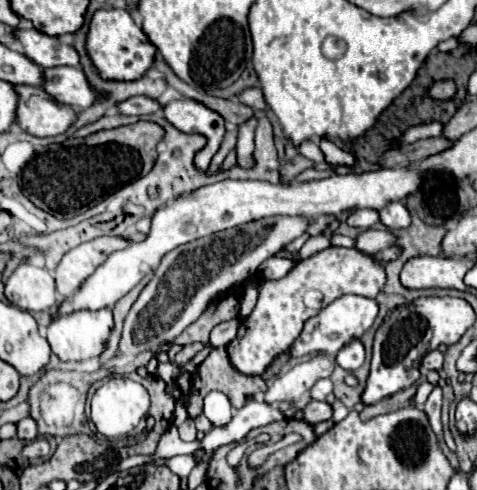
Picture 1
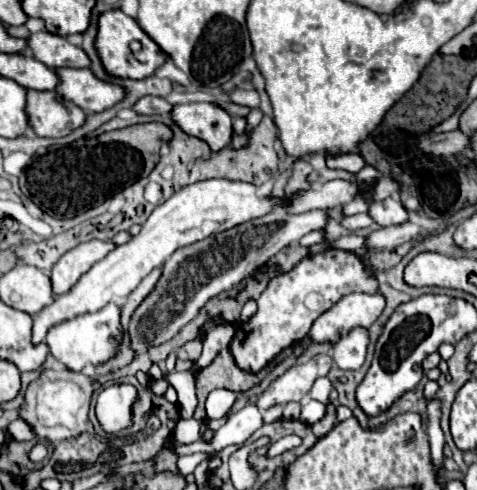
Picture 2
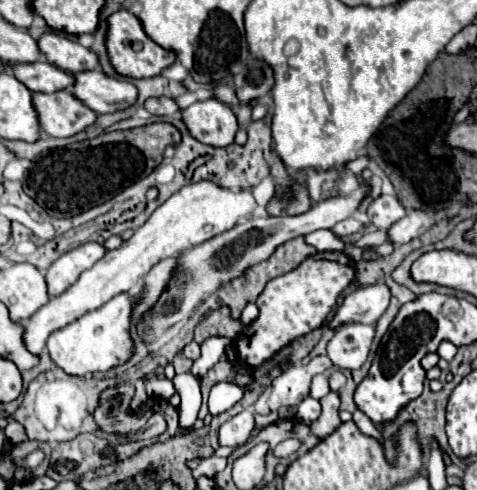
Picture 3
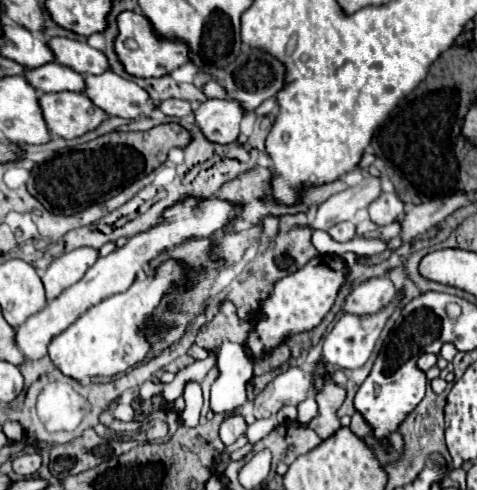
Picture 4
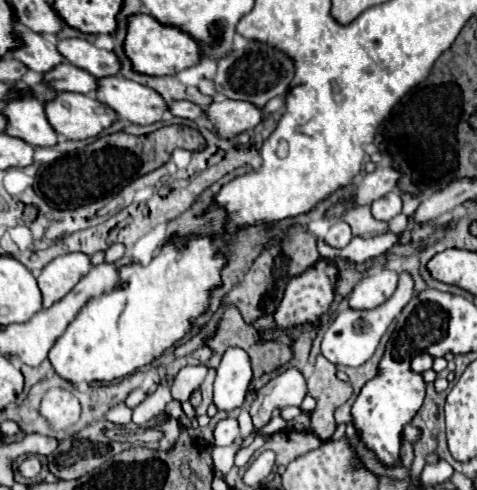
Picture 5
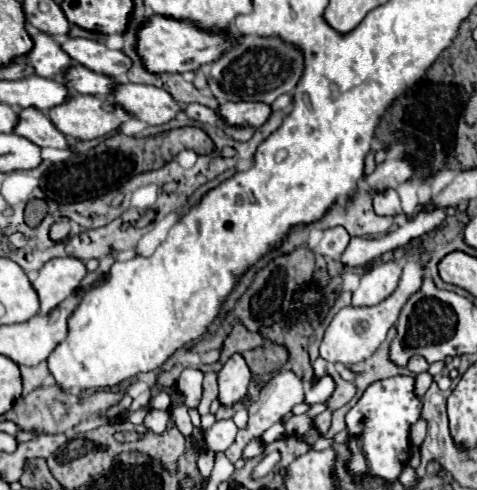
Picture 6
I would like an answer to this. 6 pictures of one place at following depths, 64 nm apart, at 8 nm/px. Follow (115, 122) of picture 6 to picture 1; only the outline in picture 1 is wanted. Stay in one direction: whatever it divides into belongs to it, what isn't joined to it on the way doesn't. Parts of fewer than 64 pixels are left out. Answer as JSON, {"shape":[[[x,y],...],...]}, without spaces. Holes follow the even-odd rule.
{"shape":[[[18,84],[14,88],[16,88],[16,94],[20,96],[20,104],[16,106],[16,124],[28,134],[40,136],[40,138],[58,136],[58,134],[64,134],[70,128],[70,124],[76,120],[76,112],[70,106],[56,102],[42,88],[28,88],[28,84]]]}

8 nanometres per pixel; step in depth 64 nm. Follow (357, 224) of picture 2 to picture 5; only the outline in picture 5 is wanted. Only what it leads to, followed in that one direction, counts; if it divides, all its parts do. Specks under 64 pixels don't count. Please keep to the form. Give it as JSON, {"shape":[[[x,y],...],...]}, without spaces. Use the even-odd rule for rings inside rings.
{"shape":[[[336,222],[330,226],[330,230],[326,232],[326,242],[330,246],[336,246],[336,248],[344,248],[348,242],[352,240],[352,230],[346,222]]]}

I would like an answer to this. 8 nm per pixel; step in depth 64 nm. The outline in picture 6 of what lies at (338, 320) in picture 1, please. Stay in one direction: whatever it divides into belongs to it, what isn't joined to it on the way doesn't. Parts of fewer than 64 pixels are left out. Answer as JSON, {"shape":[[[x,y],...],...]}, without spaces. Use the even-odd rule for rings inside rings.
{"shape":[[[394,262],[376,264],[370,268],[362,280],[356,292],[352,294],[352,306],[376,306],[382,300],[386,300],[398,286],[402,270]]]}

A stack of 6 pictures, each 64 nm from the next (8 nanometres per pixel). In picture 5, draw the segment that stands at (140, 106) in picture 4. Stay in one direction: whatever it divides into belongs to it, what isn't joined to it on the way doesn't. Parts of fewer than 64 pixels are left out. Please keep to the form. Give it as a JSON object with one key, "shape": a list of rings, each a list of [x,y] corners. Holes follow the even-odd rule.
{"shape":[[[118,74],[98,78],[96,100],[112,108],[118,118],[134,124],[152,124],[168,110],[168,104],[152,88],[126,80]]]}

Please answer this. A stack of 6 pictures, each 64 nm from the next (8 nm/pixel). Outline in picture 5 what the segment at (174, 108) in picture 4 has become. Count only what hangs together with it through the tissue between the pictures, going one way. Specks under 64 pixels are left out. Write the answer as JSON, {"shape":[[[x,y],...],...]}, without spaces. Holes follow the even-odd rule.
{"shape":[[[178,100],[178,102],[170,102],[168,104],[168,112],[178,116],[178,118],[186,118],[186,120],[196,120],[196,118],[204,118],[204,110],[198,108],[192,102],[186,100]]]}

